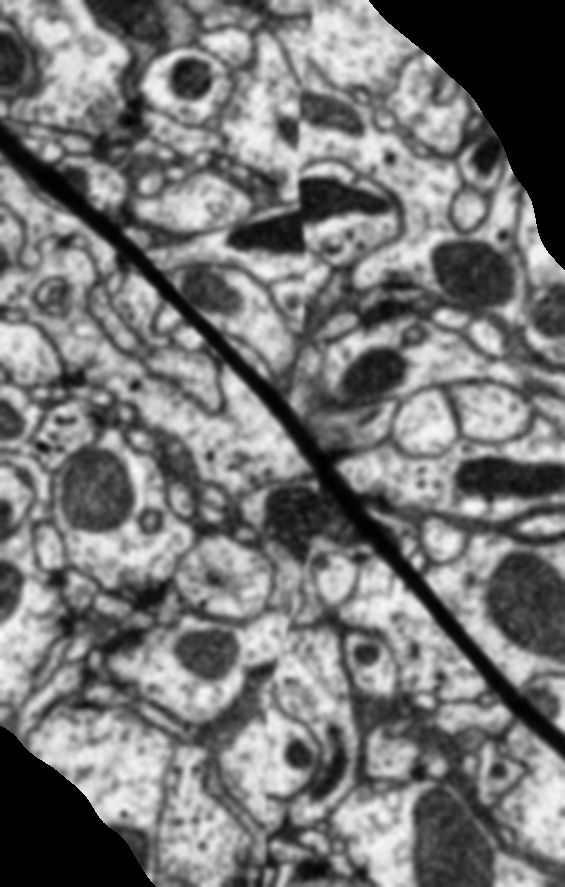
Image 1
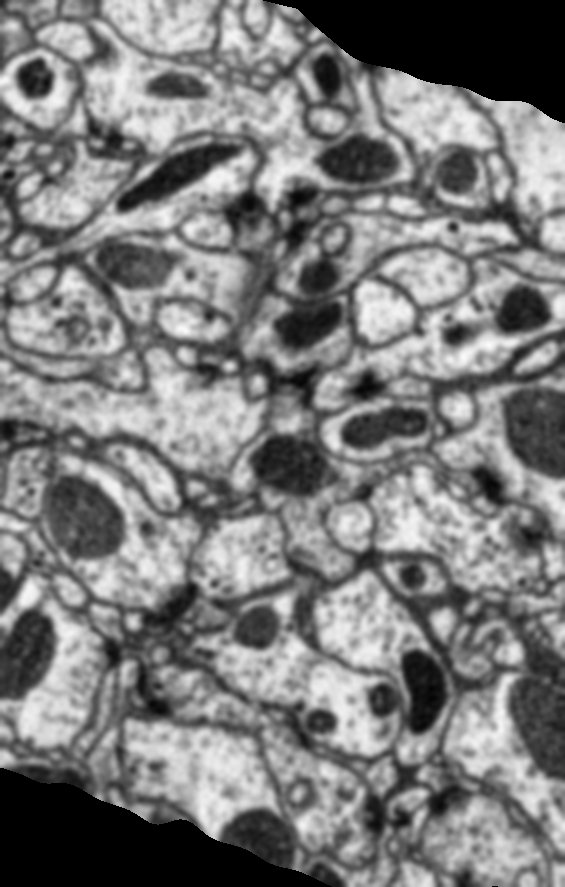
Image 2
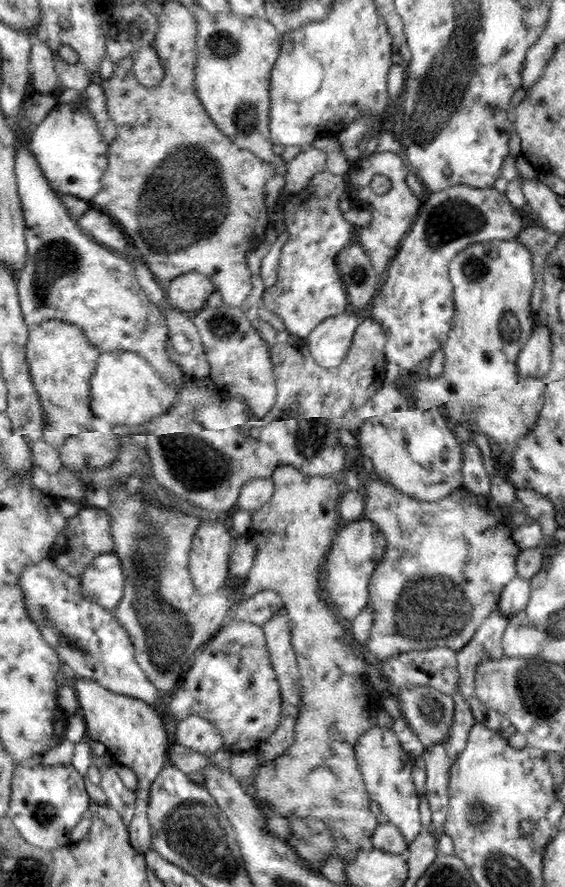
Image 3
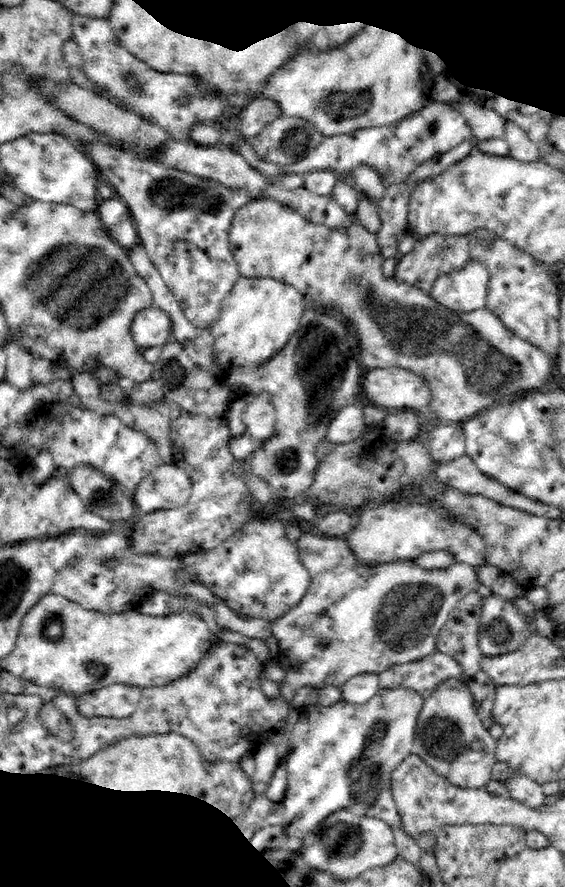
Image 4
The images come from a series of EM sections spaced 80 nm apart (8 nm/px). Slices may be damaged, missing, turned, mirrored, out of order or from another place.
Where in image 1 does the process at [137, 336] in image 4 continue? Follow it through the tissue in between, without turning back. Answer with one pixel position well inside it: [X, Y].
[443, 542]

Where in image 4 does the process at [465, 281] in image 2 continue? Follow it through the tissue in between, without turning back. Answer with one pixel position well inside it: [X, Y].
[468, 361]

